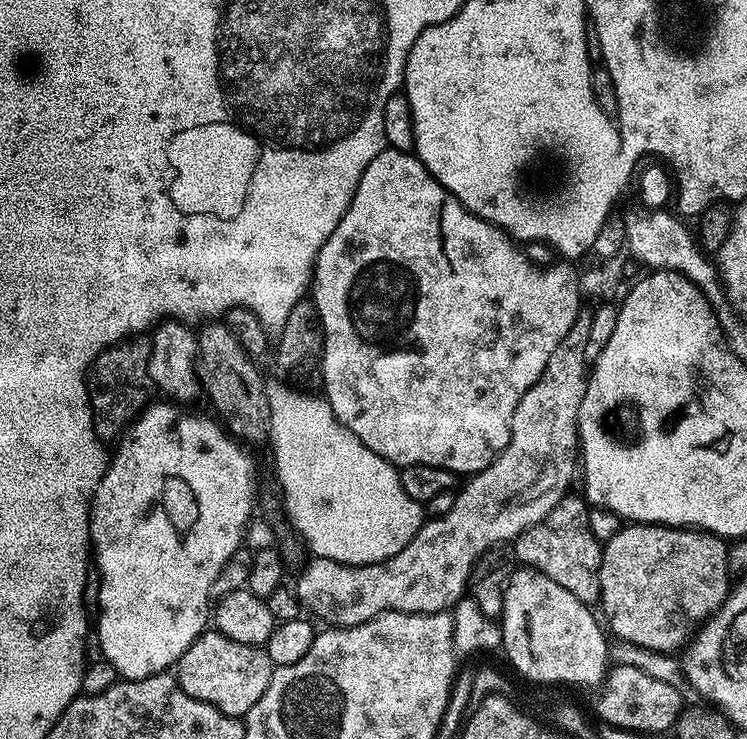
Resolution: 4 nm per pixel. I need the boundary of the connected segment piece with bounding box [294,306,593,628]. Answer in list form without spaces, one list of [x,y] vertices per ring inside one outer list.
[[[581,307],[578,318],[566,338],[558,342],[554,354],[546,361],[546,370],[522,394],[518,410],[510,422],[510,442],[506,450],[496,455],[496,461],[486,470],[475,473],[464,489],[456,492],[454,506],[445,516],[425,519],[418,534],[398,554],[388,560],[373,564],[343,564],[333,560],[309,559],[309,564],[300,572],[294,583],[296,597],[301,605],[317,612],[329,625],[349,628],[355,624],[364,624],[383,612],[447,612],[465,595],[472,568],[488,549],[504,546],[515,541],[517,536],[530,526],[542,522],[558,506],[563,496],[569,495],[572,479],[578,476],[578,429],[580,426],[580,407],[586,394],[590,362],[586,358],[586,342],[590,342],[590,322],[593,309]]]

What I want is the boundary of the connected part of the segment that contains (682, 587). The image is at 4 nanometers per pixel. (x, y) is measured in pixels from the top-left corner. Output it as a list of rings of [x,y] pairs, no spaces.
[[[632,522],[621,527],[614,538],[603,541],[600,553],[598,604],[604,607],[603,619],[607,631],[648,652],[672,652],[676,647],[679,649],[693,635],[697,626],[716,612],[728,597],[728,549],[729,545],[714,533],[687,526]]]

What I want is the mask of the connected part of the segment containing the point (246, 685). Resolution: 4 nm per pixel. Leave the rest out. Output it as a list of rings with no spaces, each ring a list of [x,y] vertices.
[[[206,630],[190,645],[186,654],[182,654],[174,666],[174,675],[190,698],[206,702],[227,716],[243,718],[254,702],[266,694],[273,667],[267,647],[234,642],[221,632]]]

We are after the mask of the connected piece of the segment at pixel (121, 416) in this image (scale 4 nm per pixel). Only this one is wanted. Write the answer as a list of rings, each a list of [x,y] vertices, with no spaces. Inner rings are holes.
[[[137,334],[112,344],[93,362],[86,376],[88,401],[92,403],[92,425],[102,442],[115,441],[128,425],[153,403],[154,385],[150,378],[150,350],[152,341]]]

